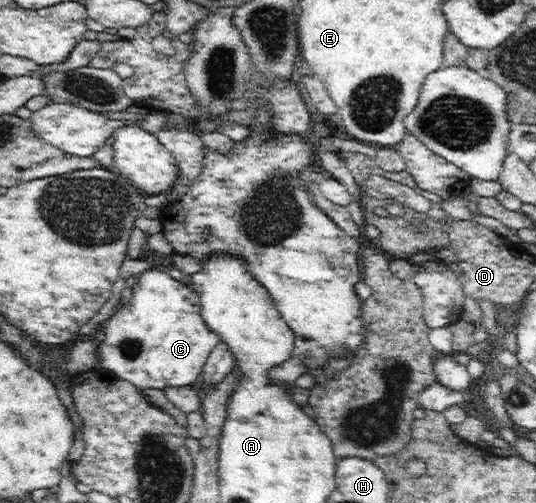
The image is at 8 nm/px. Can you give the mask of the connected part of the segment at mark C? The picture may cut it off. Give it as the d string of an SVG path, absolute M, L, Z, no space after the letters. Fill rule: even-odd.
M148 269L143 273L140 273L136 276L138 281L133 285L132 297L130 300L119 306L113 313L113 315L103 324L103 331L106 335L106 338L102 342L99 342L98 354L99 359L101 360L101 370L112 373L121 379L127 380L132 383L136 388L144 390L145 388L159 388L164 387L183 387L186 385L197 385L196 378L203 373L204 366L206 365L207 359L211 350L218 346L218 343L221 341L220 338L216 335L216 332L213 332L206 324L204 318L201 314L201 302L198 297L198 293L193 289L192 286L188 283L180 283L174 278L170 277L166 272L158 271L157 269Z

